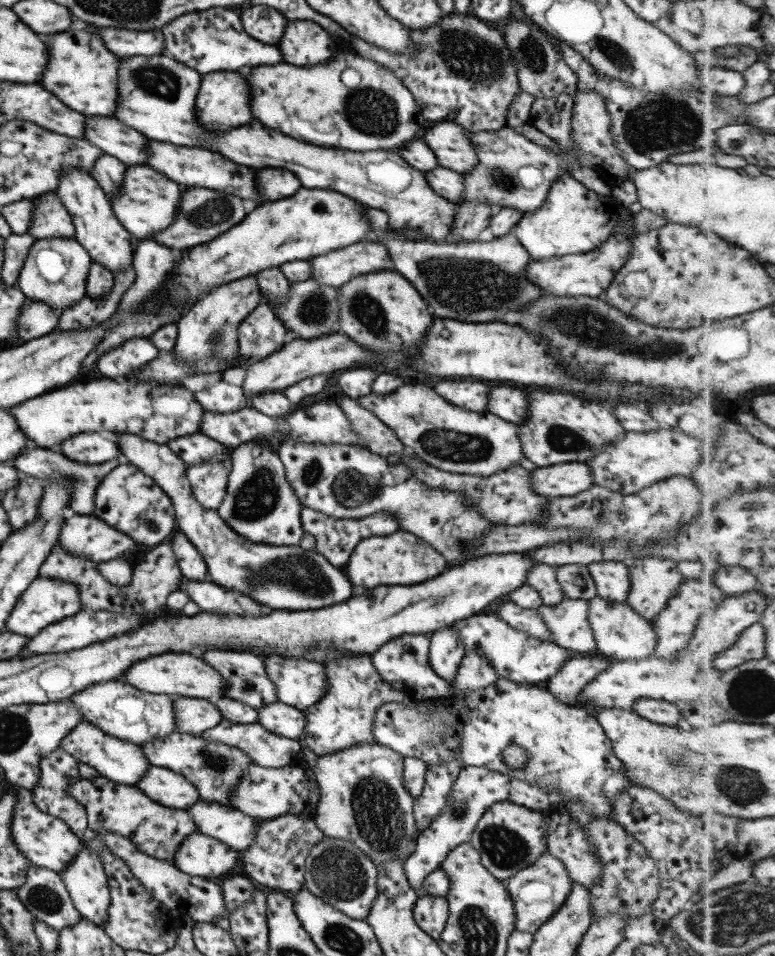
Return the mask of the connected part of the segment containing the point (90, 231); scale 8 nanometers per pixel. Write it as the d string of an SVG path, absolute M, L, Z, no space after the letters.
M68 170L60 176L55 194L67 208L75 227L75 240L86 250L93 262L104 266L114 275L133 266L133 255L140 241L124 229L112 211L109 198L91 174L82 170Z

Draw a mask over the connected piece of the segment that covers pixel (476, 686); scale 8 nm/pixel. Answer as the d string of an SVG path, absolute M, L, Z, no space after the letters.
M472 650L470 652L466 651L452 685L453 688L458 688L462 694L467 694L468 692L488 688L499 678L500 676L492 668L490 660L486 660L482 656L482 652Z

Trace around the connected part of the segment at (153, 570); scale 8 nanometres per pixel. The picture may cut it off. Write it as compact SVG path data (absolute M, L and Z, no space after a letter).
M60 538L58 543L52 547L52 553L44 559L40 565L40 577L51 579L62 579L78 585L80 589L80 610L96 609L114 611L114 613L158 613L166 610L167 598L172 592L180 588L182 576L178 561L172 551L172 543L166 540L148 552L142 561L136 561L133 568L132 580L126 586L114 586L100 574L98 563L82 555L72 555L68 553L62 545Z

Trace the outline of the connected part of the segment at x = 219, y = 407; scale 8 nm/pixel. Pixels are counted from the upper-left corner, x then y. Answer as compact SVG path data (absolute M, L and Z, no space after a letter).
M220 381L216 385L194 393L205 411L226 414L249 406L241 386Z

